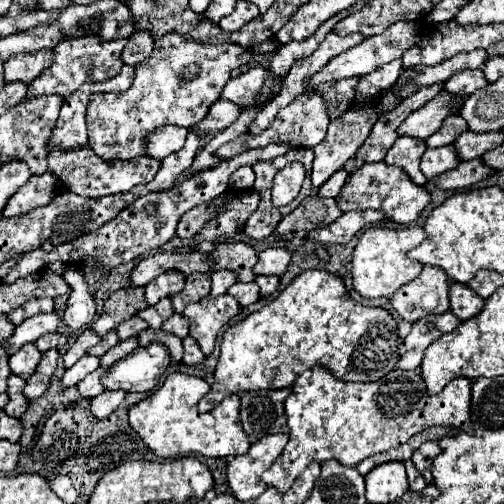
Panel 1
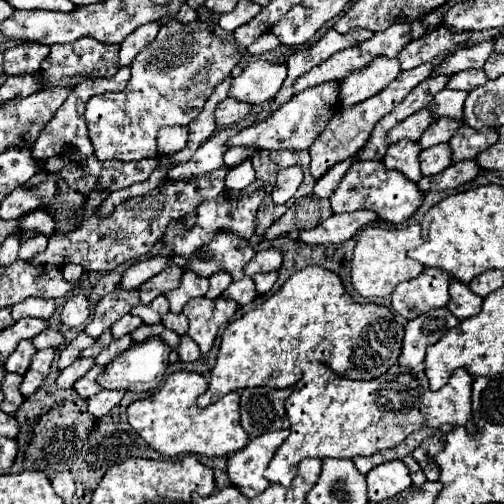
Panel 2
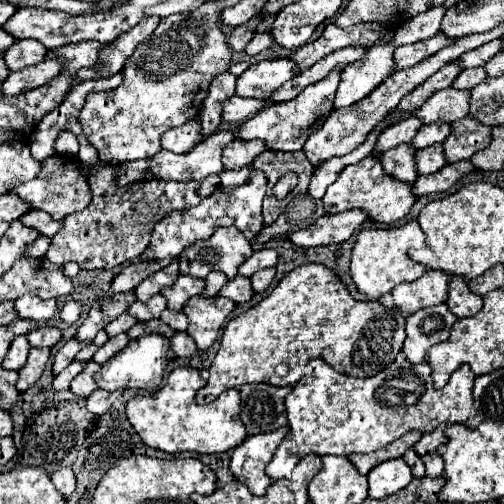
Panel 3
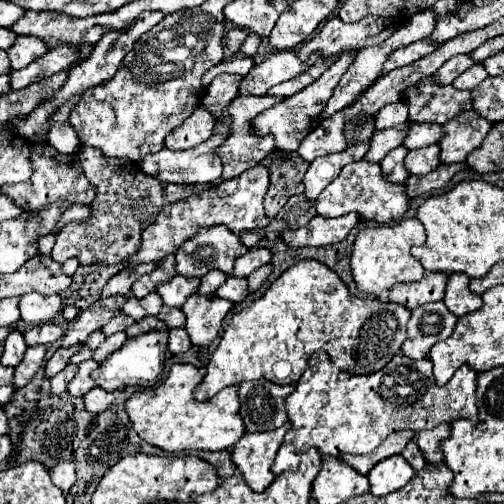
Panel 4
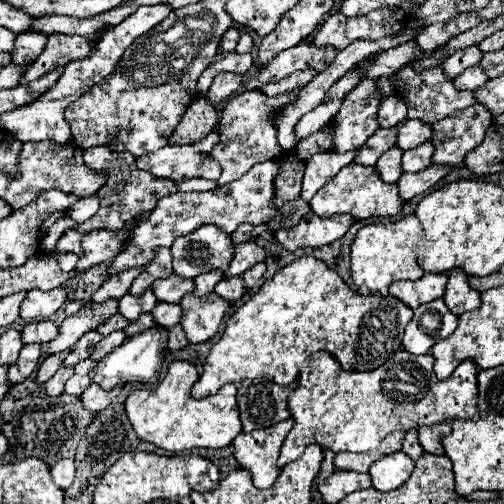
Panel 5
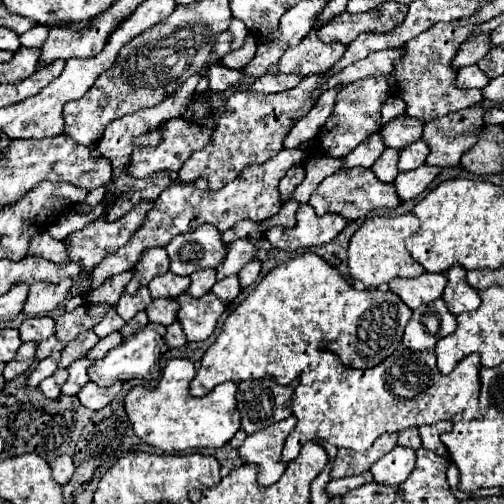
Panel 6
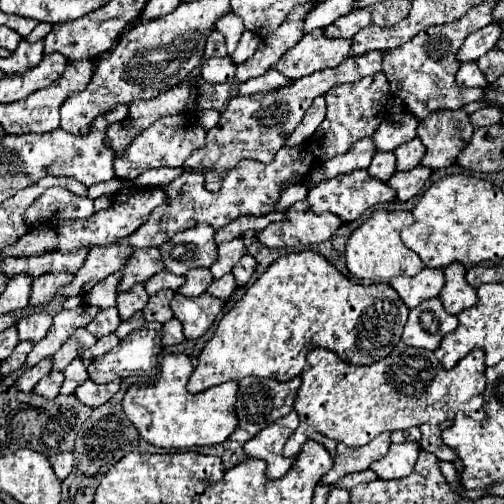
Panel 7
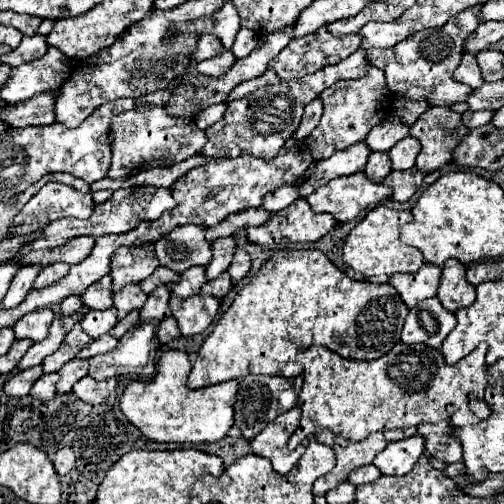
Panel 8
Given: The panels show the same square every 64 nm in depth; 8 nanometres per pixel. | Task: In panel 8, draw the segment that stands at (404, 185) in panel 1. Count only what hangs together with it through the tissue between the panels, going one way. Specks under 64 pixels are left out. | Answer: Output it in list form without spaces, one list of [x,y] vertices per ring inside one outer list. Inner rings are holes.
[[[356,172],[330,180],[306,200],[314,212],[328,212],[338,222],[352,222],[362,210],[386,200],[390,194],[388,186],[374,184],[362,172]]]

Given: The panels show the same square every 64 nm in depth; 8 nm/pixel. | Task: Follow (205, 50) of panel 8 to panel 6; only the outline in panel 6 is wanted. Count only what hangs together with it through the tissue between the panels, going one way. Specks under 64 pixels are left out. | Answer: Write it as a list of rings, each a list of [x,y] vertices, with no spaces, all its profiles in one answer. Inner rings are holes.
[[[220,32],[220,36],[216,36],[216,44],[212,48],[212,54],[218,58],[224,58],[230,52],[230,32]]]

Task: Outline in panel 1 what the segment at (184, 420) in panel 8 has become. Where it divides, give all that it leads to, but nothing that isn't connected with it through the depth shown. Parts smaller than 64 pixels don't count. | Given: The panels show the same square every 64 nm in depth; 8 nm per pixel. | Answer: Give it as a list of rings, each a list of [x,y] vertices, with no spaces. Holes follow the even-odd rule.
[[[170,374],[162,388],[158,388],[152,396],[140,400],[128,410],[130,426],[138,432],[144,444],[160,458],[178,458],[188,454],[212,456],[212,458],[228,458],[246,454],[250,448],[250,440],[240,424],[240,396],[232,394],[224,398],[212,412],[198,412],[198,400],[210,390],[208,382],[190,374]]]

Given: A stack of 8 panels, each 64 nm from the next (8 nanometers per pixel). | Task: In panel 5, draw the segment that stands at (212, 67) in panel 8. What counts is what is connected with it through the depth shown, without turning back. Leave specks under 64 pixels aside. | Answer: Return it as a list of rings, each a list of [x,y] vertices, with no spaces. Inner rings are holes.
[[[220,72],[216,74],[216,78],[212,80],[212,86],[206,94],[206,100],[214,106],[218,106],[220,102],[228,100],[242,84],[242,74],[232,74],[232,72]]]

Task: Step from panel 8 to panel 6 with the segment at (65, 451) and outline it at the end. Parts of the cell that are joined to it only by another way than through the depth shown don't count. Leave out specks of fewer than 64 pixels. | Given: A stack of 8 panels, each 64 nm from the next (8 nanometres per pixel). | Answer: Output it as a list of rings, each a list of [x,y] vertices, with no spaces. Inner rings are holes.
[[[58,456],[52,462],[52,476],[58,484],[66,484],[74,472],[74,462],[70,456]]]

